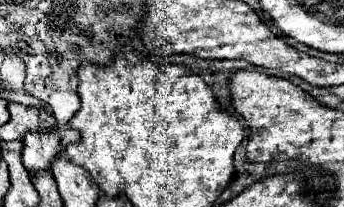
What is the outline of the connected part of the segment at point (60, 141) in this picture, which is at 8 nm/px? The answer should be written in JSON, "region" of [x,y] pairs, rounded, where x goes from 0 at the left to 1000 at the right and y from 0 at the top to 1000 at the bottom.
{"region":[[[198,604],[157,614],[145,652],[76,643],[64,720],[70,807],[87,845],[105,845],[105,826],[145,826],[151,778],[180,749],[203,691],[227,691],[227,643],[203,633]]]}

